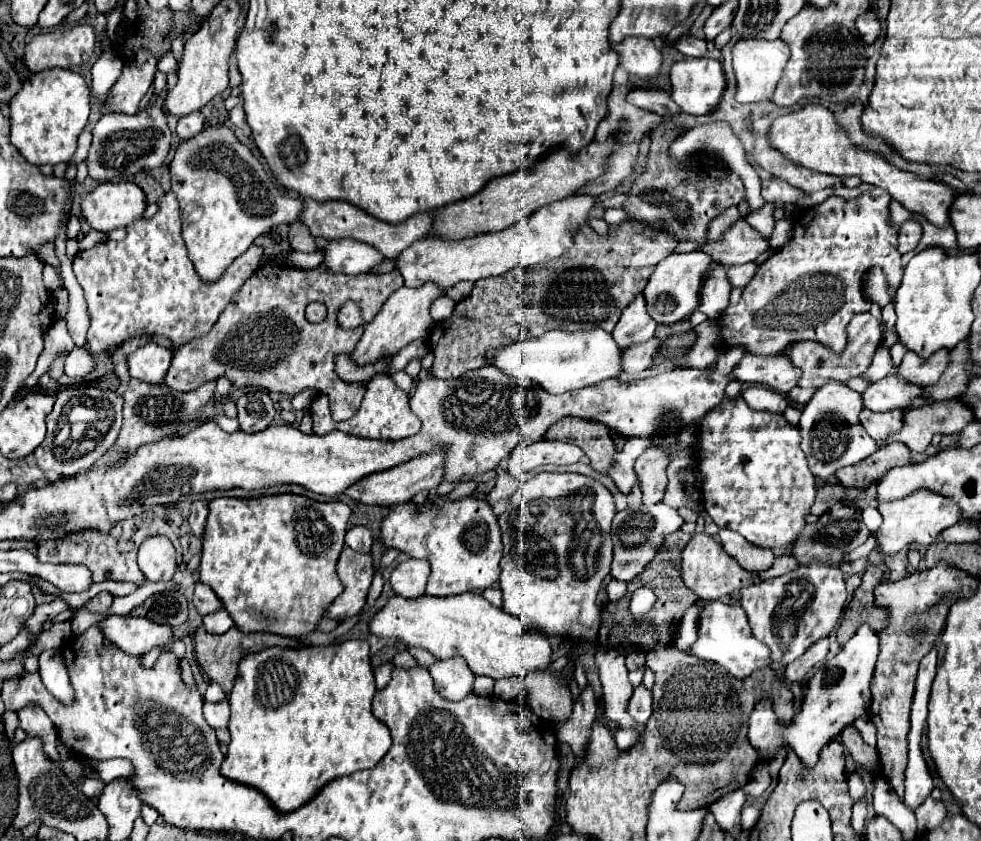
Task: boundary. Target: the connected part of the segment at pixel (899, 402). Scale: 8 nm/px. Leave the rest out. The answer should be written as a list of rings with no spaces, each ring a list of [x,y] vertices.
[[[896,375],[884,377],[882,381],[868,385],[862,393],[864,407],[870,411],[904,409],[916,397],[920,397],[920,387],[906,385],[906,381],[898,381]]]

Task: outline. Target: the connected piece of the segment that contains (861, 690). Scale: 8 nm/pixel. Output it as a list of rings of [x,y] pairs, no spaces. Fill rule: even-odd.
[[[862,625],[856,631],[856,635],[840,649],[840,653],[832,661],[826,661],[826,665],[820,667],[816,675],[808,681],[802,701],[802,711],[794,713],[790,723],[786,725],[782,725],[782,721],[774,713],[772,699],[762,697],[750,715],[750,729],[748,729],[748,739],[754,745],[754,749],[758,749],[762,761],[776,759],[780,747],[784,747],[784,749],[792,749],[802,761],[802,765],[812,769],[818,763],[822,747],[834,741],[846,725],[852,725],[858,717],[868,713],[870,677],[874,673],[878,653],[880,653],[878,635],[868,625]],[[832,667],[838,669],[836,677],[830,671]]]

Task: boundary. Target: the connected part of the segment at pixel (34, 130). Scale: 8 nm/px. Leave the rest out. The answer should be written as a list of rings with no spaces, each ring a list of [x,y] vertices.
[[[46,69],[36,75],[16,93],[10,101],[10,123],[12,123],[12,145],[22,157],[40,167],[66,163],[76,151],[78,135],[88,121],[90,89],[82,75],[70,69]]]

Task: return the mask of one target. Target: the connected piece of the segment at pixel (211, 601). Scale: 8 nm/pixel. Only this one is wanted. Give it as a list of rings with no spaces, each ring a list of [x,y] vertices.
[[[196,583],[196,589],[194,589],[194,607],[198,609],[200,615],[210,615],[210,613],[222,609],[222,601],[218,599],[218,595],[208,585]]]

